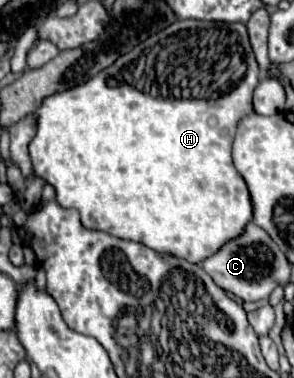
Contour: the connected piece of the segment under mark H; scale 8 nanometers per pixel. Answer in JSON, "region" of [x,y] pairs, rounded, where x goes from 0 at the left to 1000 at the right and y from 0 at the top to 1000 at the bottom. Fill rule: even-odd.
{"region":[[[595,56],[568,77],[514,93],[514,103],[473,114],[432,146],[412,146],[378,177],[350,183],[337,198],[282,220],[282,230],[248,230],[241,241],[214,241],[214,251],[180,251],[146,267],[133,283],[126,357],[99,384],[105,426],[119,463],[146,468],[194,505],[194,532],[207,548],[248,548],[276,563],[276,590],[296,606],[364,611],[391,627],[486,643],[541,669],[575,669],[609,685],[636,685],[643,696],[684,696],[704,680],[731,675],[765,643],[820,627],[833,616],[833,595],[861,579],[861,532],[840,500],[833,474],[793,437],[786,421],[786,378],[813,320],[861,299],[854,251],[867,225],[881,220],[881,177],[867,146],[847,119],[840,77],[827,61],[718,61],[718,56]]]}

